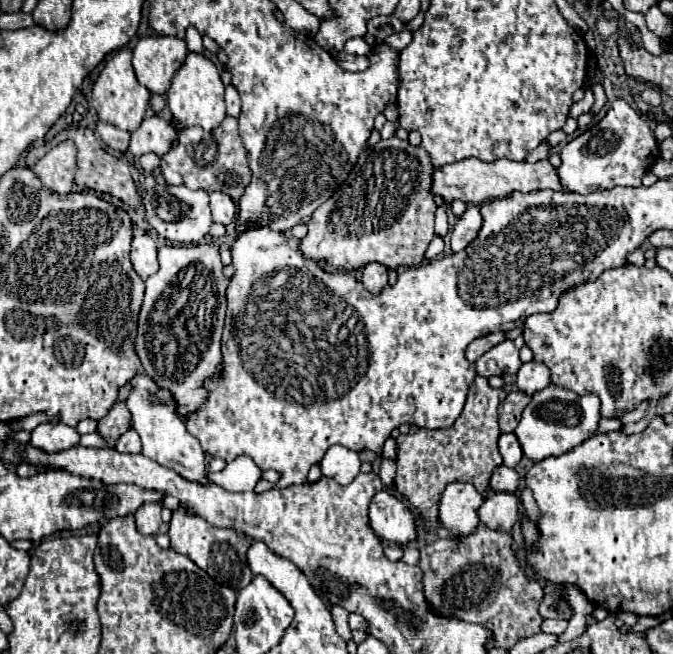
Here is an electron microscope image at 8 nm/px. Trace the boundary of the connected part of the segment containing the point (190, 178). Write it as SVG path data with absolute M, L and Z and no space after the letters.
M226 117L222 125L210 133L202 127L188 127L178 133L178 145L162 157L162 173L168 185L186 185L188 189L204 189L208 193L220 191L238 201L250 183L250 167L238 133L238 121Z

